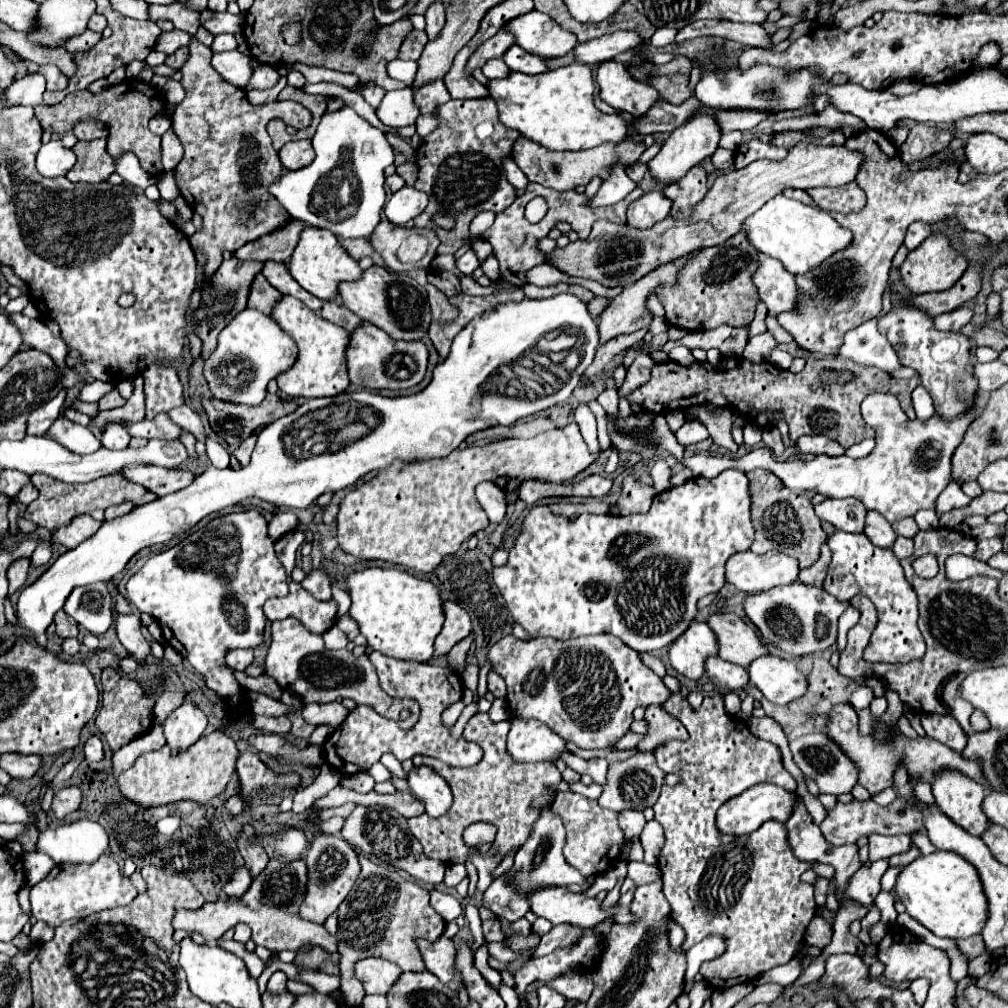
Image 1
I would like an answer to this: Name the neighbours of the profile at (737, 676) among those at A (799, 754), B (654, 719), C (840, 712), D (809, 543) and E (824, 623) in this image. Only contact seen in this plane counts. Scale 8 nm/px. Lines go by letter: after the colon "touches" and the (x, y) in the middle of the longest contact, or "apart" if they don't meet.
A: apart
B: apart
C: apart
D: apart
E: apart

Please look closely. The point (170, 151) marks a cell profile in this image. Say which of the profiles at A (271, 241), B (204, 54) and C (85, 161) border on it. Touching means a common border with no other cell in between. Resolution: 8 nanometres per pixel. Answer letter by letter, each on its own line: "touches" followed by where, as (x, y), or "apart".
A: apart
B: touches (182, 147)
C: apart

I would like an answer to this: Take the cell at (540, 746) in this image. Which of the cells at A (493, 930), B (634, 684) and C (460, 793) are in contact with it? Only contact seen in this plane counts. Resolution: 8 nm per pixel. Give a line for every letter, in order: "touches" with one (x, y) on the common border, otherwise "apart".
A: apart
B: touches (543, 724)
C: touches (516, 760)

